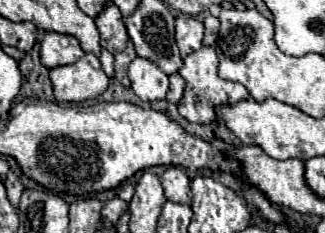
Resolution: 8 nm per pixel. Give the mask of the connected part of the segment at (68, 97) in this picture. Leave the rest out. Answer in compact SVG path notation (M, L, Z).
M86 53L72 65L50 69L50 81L54 87L56 101L88 101L102 95L110 83L100 67L100 59Z

